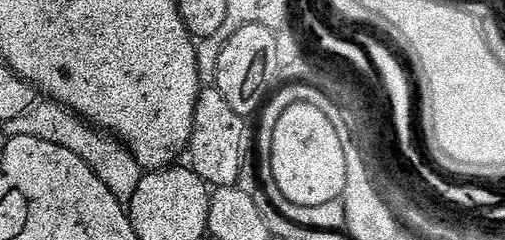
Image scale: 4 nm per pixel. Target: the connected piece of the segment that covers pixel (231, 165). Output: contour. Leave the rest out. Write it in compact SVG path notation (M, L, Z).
M215 88L202 89L195 104L193 135L187 154L193 157L191 169L210 187L236 186L242 180L241 169L245 166L245 122L246 115L235 112L227 100Z

